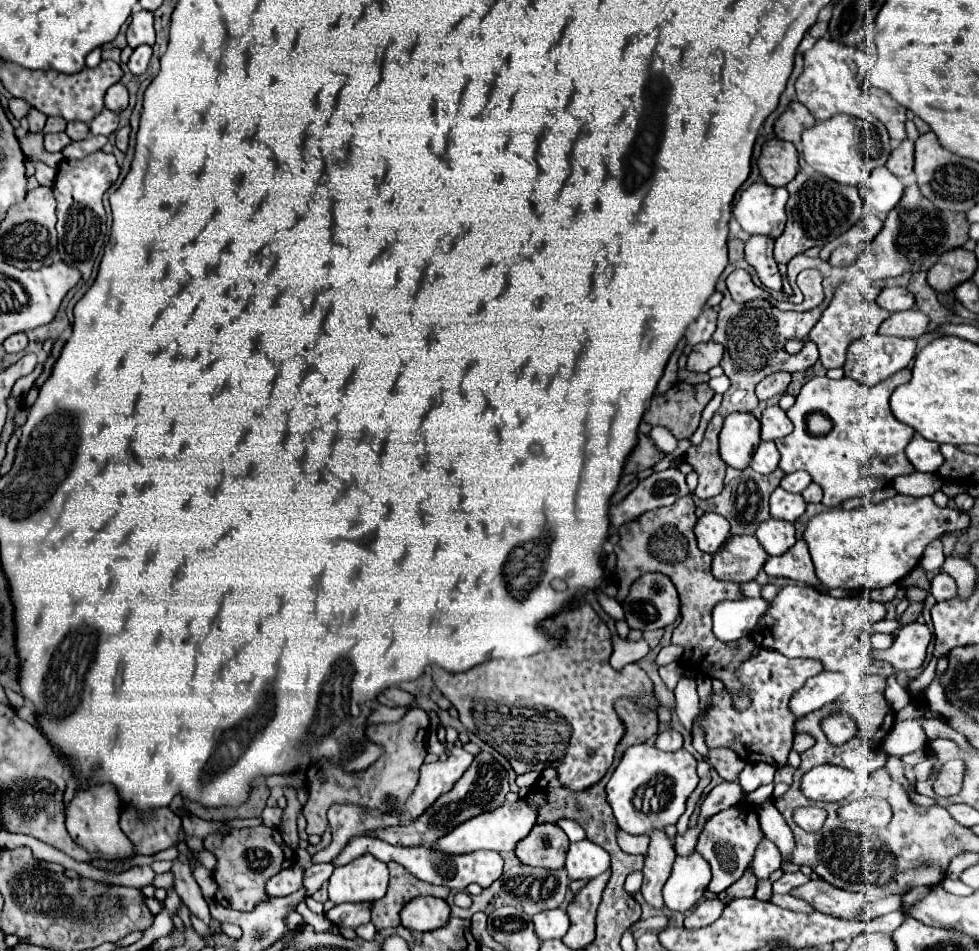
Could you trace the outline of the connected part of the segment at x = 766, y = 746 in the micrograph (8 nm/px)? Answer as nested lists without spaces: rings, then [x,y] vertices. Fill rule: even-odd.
[[[761,648],[761,656],[745,660],[737,670],[737,678],[751,698],[749,708],[735,710],[731,692],[723,690],[713,692],[709,706],[703,714],[699,714],[699,724],[705,732],[705,744],[709,748],[731,748],[747,764],[767,762],[773,768],[781,770],[783,766],[787,766],[787,756],[791,752],[791,742],[795,736],[795,722],[799,720],[789,710],[789,700],[793,692],[797,692],[807,682],[807,678],[821,672],[823,664],[817,660],[785,658],[779,652]]]

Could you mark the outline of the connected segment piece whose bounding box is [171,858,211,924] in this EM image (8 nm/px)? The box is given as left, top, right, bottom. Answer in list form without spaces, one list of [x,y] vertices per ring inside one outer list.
[[[175,858],[171,872],[173,872],[173,878],[175,878],[175,890],[177,890],[179,898],[189,906],[191,914],[195,914],[197,918],[201,918],[203,922],[209,924],[211,914],[209,914],[207,902],[205,902],[205,898],[203,898],[203,894],[201,894],[201,890],[197,886],[193,874],[191,874],[189,864]]]

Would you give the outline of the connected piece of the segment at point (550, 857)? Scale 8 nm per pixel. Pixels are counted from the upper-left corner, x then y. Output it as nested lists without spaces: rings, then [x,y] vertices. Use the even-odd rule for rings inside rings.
[[[551,822],[535,824],[533,832],[521,844],[517,844],[515,854],[527,866],[541,866],[541,868],[561,868],[565,866],[565,856],[569,848],[567,834]]]

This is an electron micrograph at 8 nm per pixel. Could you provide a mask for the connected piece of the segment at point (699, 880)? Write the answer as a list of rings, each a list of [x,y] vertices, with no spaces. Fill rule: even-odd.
[[[699,852],[689,856],[677,856],[673,872],[663,888],[665,906],[675,912],[691,910],[705,894],[711,880],[711,866]]]

